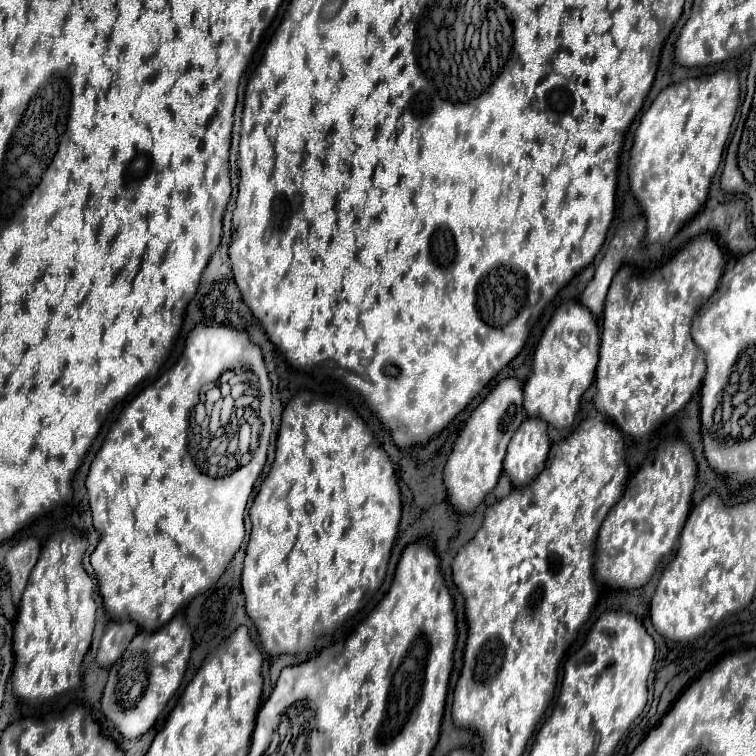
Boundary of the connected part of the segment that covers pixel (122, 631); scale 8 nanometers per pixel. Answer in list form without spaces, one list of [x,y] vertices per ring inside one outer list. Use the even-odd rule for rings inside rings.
[[[109,622],[107,630],[101,638],[99,652],[97,652],[97,664],[99,666],[113,666],[117,658],[125,652],[133,636],[137,634],[137,624],[133,622]]]

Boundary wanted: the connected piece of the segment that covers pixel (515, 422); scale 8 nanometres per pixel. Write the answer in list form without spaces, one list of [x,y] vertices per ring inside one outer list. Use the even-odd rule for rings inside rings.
[[[517,378],[501,380],[473,410],[443,470],[443,482],[449,492],[449,502],[455,510],[471,514],[495,488],[503,470],[507,444],[523,420],[523,382]]]

